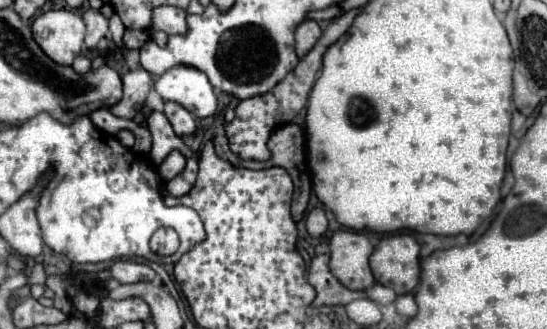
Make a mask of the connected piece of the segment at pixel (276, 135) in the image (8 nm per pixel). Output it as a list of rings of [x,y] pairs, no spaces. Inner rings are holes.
[[[286,124],[276,128],[270,136],[270,150],[272,158],[266,160],[266,168],[280,166],[290,174],[294,182],[294,194],[298,194],[298,208],[294,212],[294,220],[300,220],[306,210],[312,188],[310,170],[306,164],[302,128],[296,124]]]

